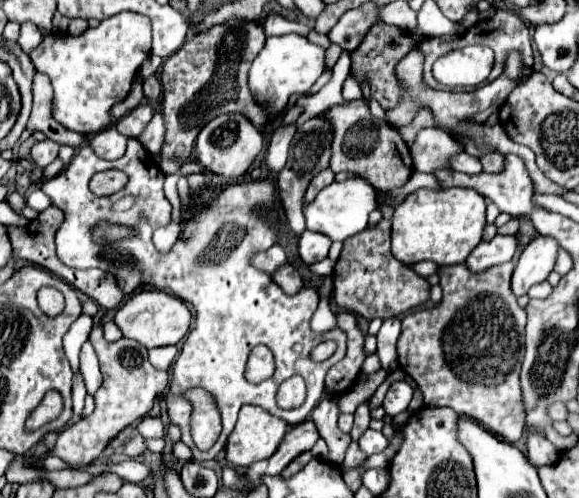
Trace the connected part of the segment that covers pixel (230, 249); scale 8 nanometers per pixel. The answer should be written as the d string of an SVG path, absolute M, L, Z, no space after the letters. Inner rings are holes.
M129 138L127 154L113 162L97 158L89 144L81 146L65 172L51 180L45 180L41 190L49 196L51 206L59 208L65 216L55 234L57 256L63 264L71 268L99 268L103 272L109 272L125 294L133 294L141 286L167 288L173 296L189 302L195 308L195 328L189 332L181 354L173 362L173 376L165 402L169 420L181 428L181 442L191 448L195 460L203 462L215 458L225 448L227 436L235 428L237 412L243 404L259 404L263 410L285 420L289 426L305 422L323 396L327 370L337 364L347 352L347 336L339 328L333 328L325 334L317 334L311 330L309 322L319 302L319 294L315 292L315 288L305 286L297 294L285 294L265 272L249 264L249 256L253 252L259 252L259 248L269 248L279 240L279 226L269 220L271 216L275 220L277 210L277 192L271 178L253 180L245 176L245 182L241 184L229 184L221 180L217 182L213 178L213 182L217 184L215 198L201 204L201 210L189 214L189 218L183 218L181 236L167 254L161 254L151 240L151 234L157 228L171 222L171 204L163 194L163 180L165 174L157 168L153 156L139 144L137 138ZM109 168L127 172L127 188L119 194L97 198L89 190L89 180L99 170ZM99 222L133 228L133 236L127 240L117 240L115 244L97 244L93 242L93 228ZM323 340L335 340L337 352L329 360L315 364L311 362L309 354L313 346ZM257 344L265 344L273 350L277 370L270 379L260 384L251 384L243 378L243 370L249 352ZM295 374L301 374L305 378L307 398L299 408L283 410L277 406L275 396L279 386ZM191 388L203 388L215 394L223 416L223 432L209 452L197 450L189 434L191 404L185 400L185 392Z

